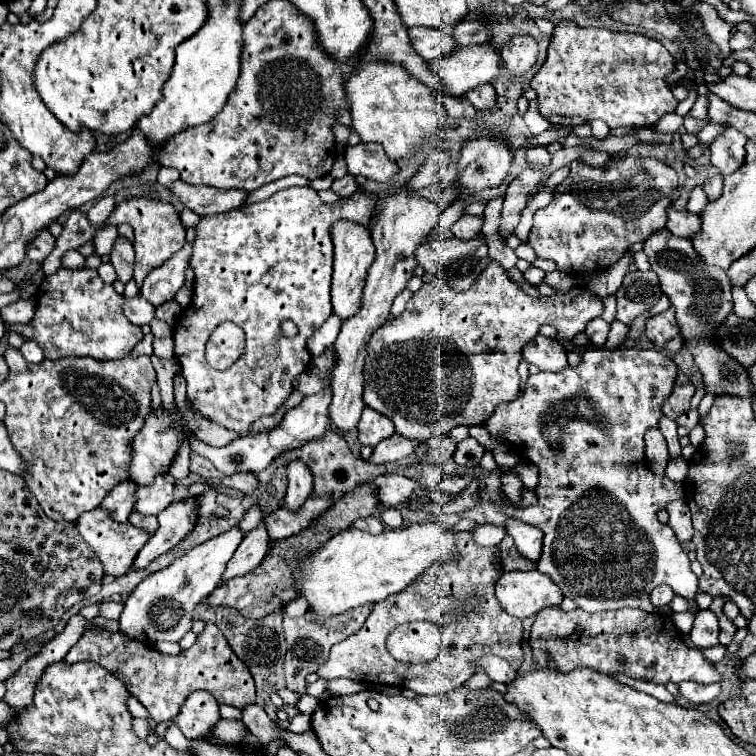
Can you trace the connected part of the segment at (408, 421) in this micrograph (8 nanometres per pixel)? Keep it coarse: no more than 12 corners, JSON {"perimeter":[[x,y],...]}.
{"perimeter":[[491,261],[423,283],[369,339],[363,403],[421,443],[519,395],[541,325],[599,317],[529,297]]}

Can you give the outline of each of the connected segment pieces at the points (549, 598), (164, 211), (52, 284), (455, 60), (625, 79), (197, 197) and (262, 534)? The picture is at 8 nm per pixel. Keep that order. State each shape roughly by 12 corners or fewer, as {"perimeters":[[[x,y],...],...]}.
{"perimeters":[[[537,569],[503,573],[495,595],[519,619],[557,607],[559,587]],[[157,199],[123,201],[105,225],[135,231],[135,281],[185,245],[179,215]],[[95,269],[45,275],[9,331],[49,359],[129,355],[143,339]],[[489,43],[455,47],[429,67],[461,97],[489,83],[501,63]],[[561,21],[533,77],[553,125],[655,127],[655,39]],[[171,183],[169,191],[201,217],[237,209],[245,191]],[[265,521],[229,559],[223,581],[251,573],[269,551]]]}

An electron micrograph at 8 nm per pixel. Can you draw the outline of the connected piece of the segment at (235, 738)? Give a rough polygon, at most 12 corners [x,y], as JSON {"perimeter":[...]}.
{"perimeter":[[221,719],[209,733],[217,741],[241,743],[249,731],[241,719]]}

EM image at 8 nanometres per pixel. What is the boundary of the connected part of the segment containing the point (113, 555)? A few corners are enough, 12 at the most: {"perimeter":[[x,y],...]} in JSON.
{"perimeter":[[99,507],[77,529],[105,575],[125,575],[149,533]]}

